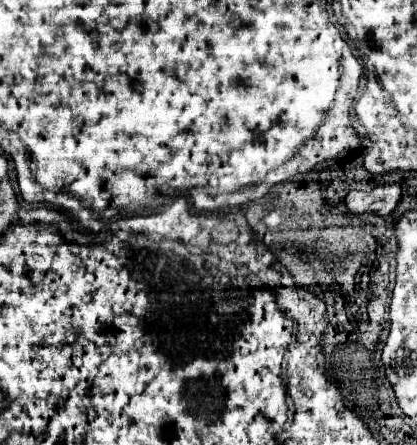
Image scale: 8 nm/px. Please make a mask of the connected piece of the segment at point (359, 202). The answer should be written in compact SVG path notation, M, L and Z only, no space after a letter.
M383 185L375 187L373 191L349 191L345 197L347 209L355 215L365 213L379 213L381 217L387 217L401 199L401 187L399 185Z

